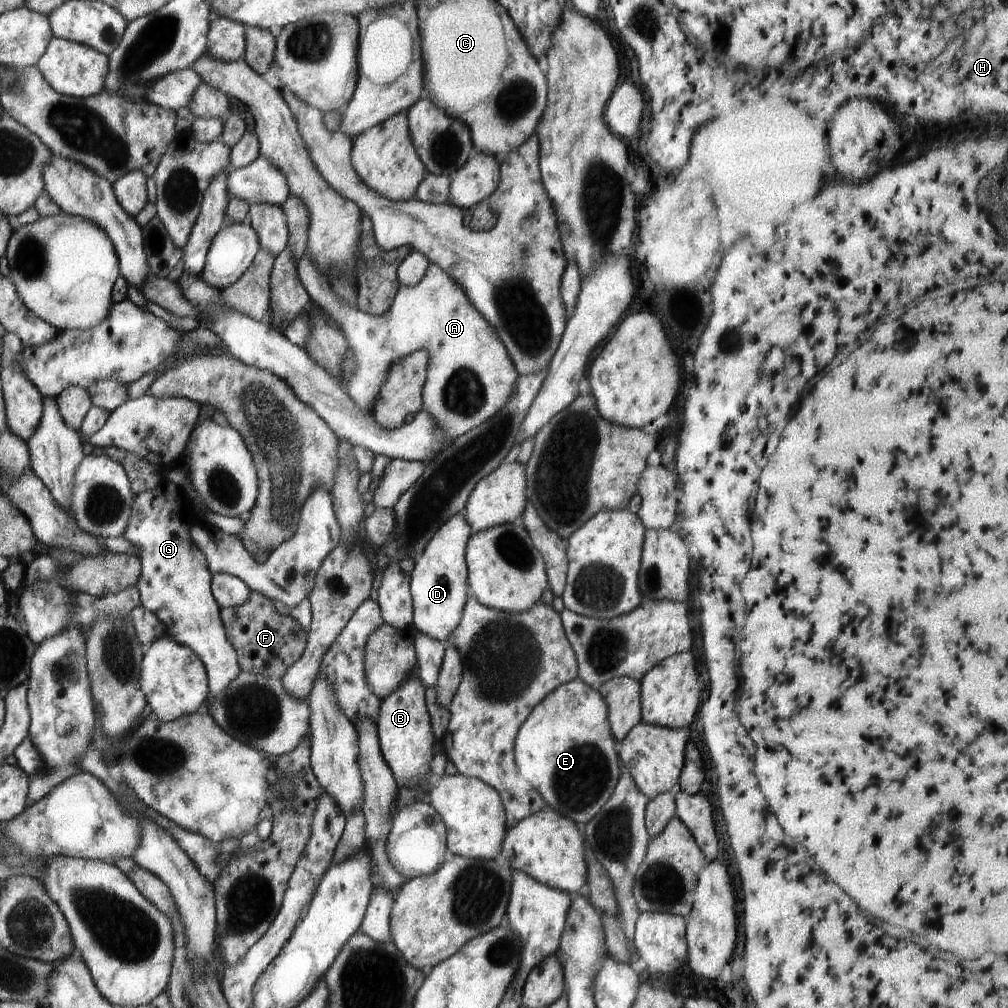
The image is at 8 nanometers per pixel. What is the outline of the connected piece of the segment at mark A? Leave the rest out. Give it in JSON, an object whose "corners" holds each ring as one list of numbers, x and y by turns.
{"corners":[[308,248,297,261,297,272,311,301,340,324,347,339,354,358,354,376,341,387,360,412,372,411,390,366,398,362,398,358,422,350,426,350,430,358,421,392,422,406,448,440,484,424,510,400,520,374,514,368,506,346,496,330,468,302,468,296,458,286,456,278,448,276,440,266,428,266,426,276,416,286,399,286,392,306,378,316,364,314,357,306,350,306,338,298,332,292,327,276,310,258]]}

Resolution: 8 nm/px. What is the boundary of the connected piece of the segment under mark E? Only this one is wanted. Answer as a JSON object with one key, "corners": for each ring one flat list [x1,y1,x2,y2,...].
{"corners":[[579,677,561,684,539,702,518,729,514,743,514,760,521,775,544,798,551,810,570,818,572,822,588,822,612,794,622,772,617,753,618,742,612,736,608,722,608,706,598,690,584,684]]}

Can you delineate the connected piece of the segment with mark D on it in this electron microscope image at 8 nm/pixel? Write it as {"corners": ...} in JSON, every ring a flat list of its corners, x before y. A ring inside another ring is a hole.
{"corners":[[464,511,454,514,440,526,426,548,412,564,410,594,413,602,412,628,434,640,446,643,448,636,458,628,466,598,470,592,466,564,466,544,472,534]]}

